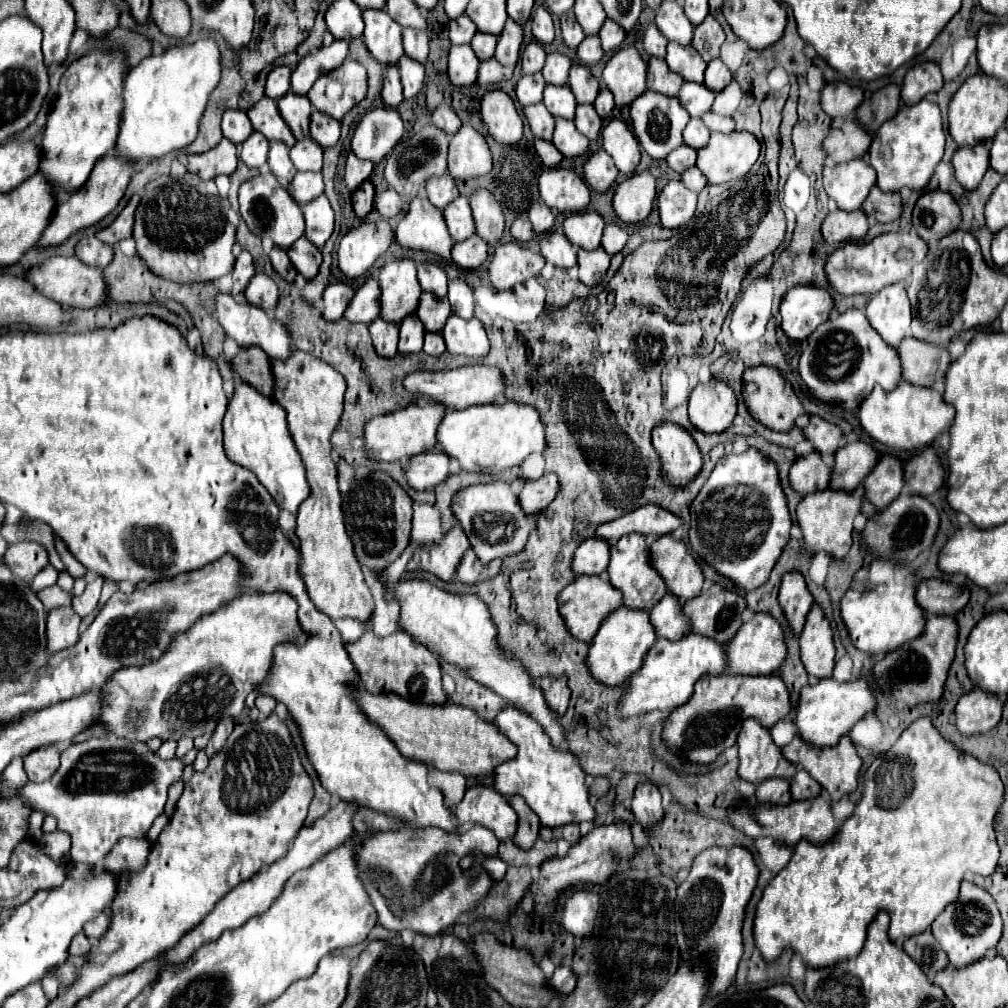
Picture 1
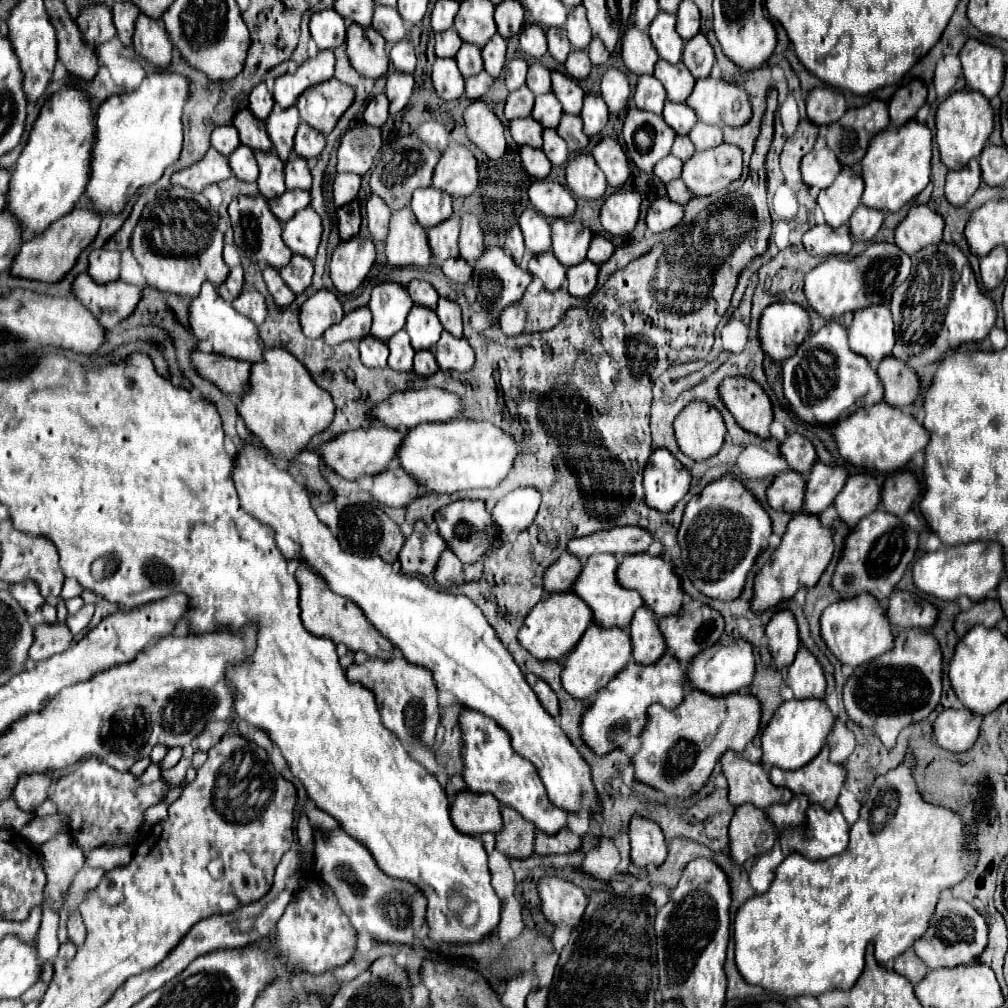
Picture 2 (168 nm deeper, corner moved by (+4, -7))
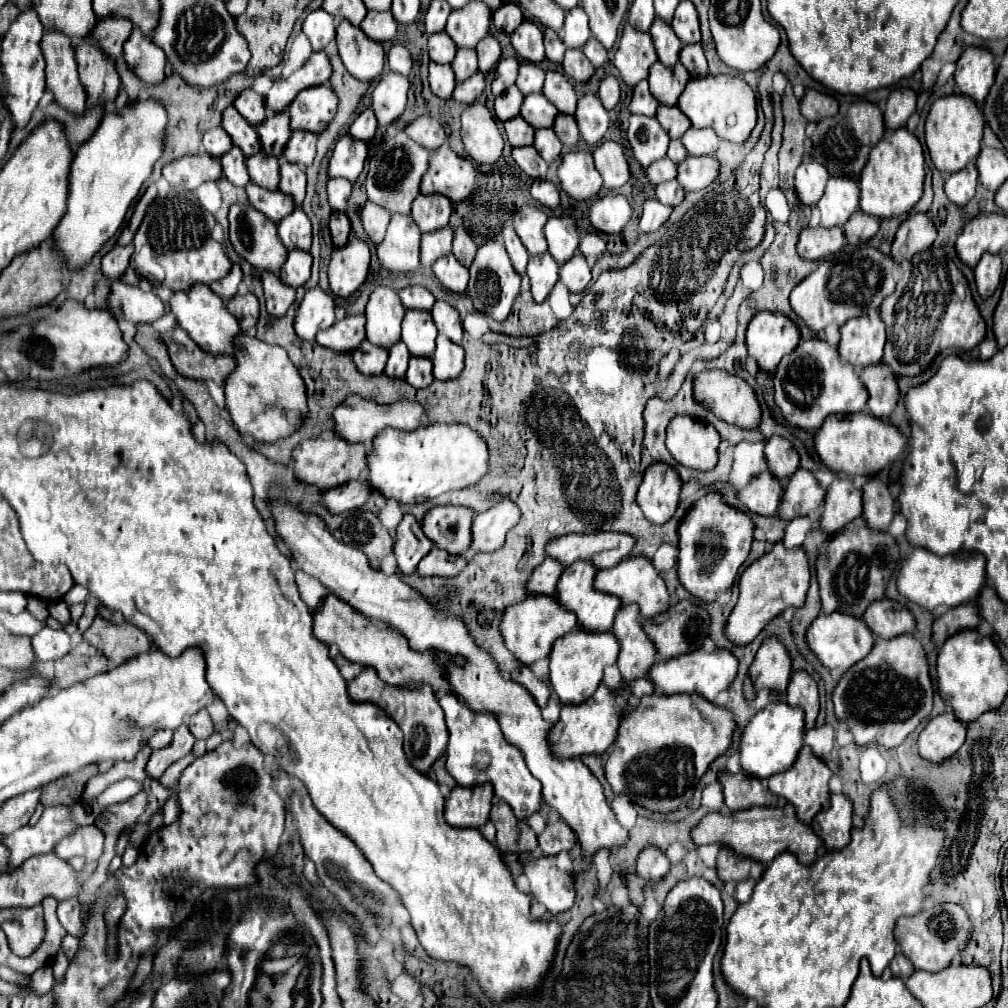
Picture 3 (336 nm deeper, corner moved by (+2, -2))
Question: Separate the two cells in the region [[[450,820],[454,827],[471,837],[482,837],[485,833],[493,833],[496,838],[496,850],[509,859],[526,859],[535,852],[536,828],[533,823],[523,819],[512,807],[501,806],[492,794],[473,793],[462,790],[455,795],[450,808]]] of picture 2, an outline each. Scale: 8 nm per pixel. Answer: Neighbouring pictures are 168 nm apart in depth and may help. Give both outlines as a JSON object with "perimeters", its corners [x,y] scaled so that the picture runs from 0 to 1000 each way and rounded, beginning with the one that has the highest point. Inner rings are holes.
{"perimeters":[[[[458,784],[451,789],[446,802],[446,813],[450,820],[467,830],[481,826],[496,827],[500,822],[497,797],[488,788]]],[[[497,800],[500,822],[491,827],[492,843],[505,852],[522,852],[531,845],[532,821],[508,801]]]]}

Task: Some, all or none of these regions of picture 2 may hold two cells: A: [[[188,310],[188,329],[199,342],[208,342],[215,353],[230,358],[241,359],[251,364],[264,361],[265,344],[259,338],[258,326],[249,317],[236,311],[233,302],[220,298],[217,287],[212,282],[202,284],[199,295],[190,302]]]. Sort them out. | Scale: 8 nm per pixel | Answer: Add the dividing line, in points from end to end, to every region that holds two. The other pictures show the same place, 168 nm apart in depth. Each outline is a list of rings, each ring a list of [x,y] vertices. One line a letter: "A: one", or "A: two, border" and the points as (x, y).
A: one

